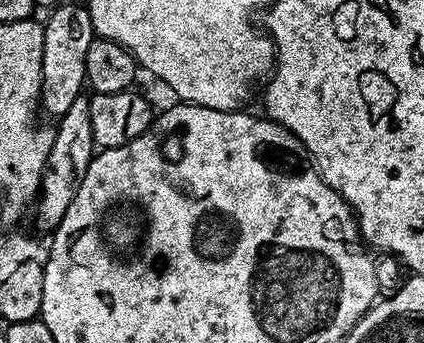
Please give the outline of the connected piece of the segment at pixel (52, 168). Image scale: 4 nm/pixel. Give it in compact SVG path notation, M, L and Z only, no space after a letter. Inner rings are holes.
M82 94L75 98L74 103L67 108L67 112L60 115L58 126L55 126L52 146L48 152L44 174L41 177L41 189L37 198L39 211L35 218L38 224L47 230L56 229L66 214L67 208L79 190L79 184L86 176L90 160L95 153L95 143L91 132L90 97Z

